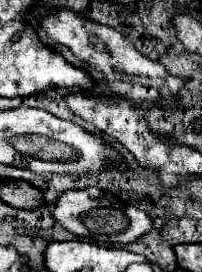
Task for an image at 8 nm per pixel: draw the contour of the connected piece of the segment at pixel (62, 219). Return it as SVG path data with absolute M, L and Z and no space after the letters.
M70 189L64 191L58 199L58 203L52 209L52 215L62 227L66 227L70 233L88 239L90 243L98 243L104 247L118 247L118 245L128 245L144 237L154 229L152 219L148 213L136 209L134 205L122 203L116 197L106 195L104 191L98 189Z

